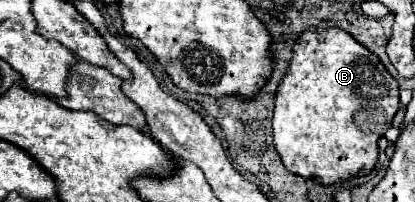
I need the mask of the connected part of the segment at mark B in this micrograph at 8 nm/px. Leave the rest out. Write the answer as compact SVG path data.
M339 27L323 29L323 31L305 29L299 35L297 43L293 45L293 57L289 61L289 67L287 67L283 79L281 79L281 85L277 87L277 93L275 93L275 113L273 113L275 149L281 155L281 161L287 167L287 171L297 173L301 177L315 177L315 179L319 179L325 185L337 183L337 181L343 181L343 179L351 179L351 177L357 177L361 171L369 173L375 167L377 155L379 155L379 151L377 151L377 139L383 137L383 133L391 127L391 121L393 121L397 109L399 109L399 83L391 77L391 73L383 67L383 63L379 61L379 57L375 53L371 53L369 49L365 49L365 45L361 45L357 39L353 39L353 35L349 35L347 31L343 31Z

